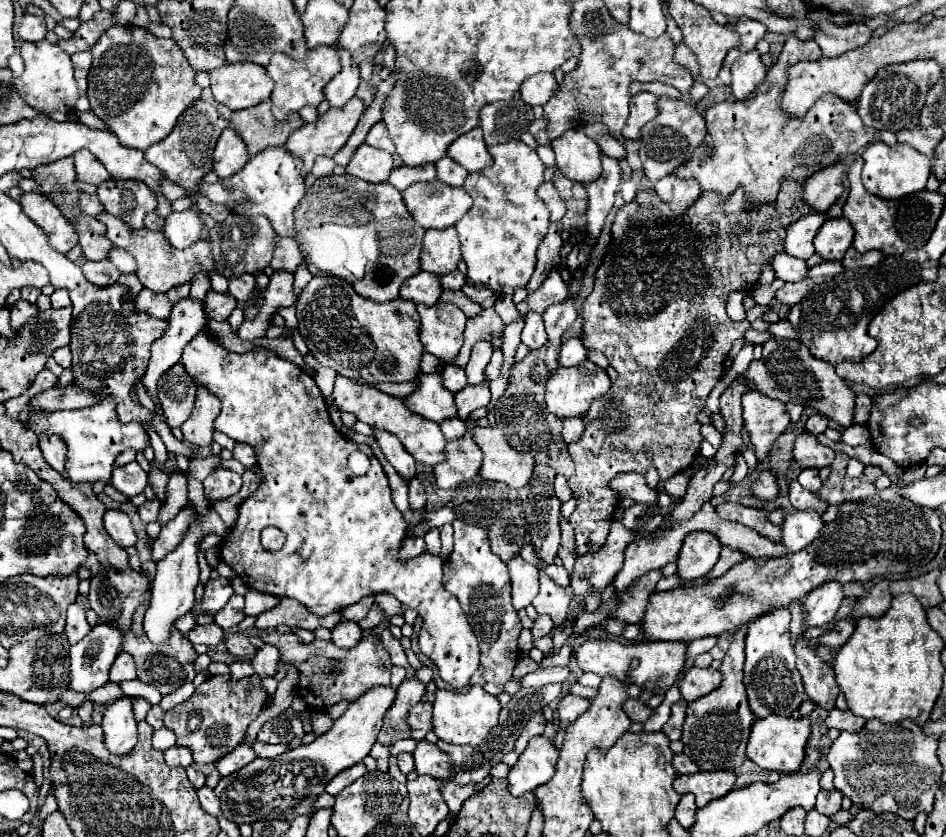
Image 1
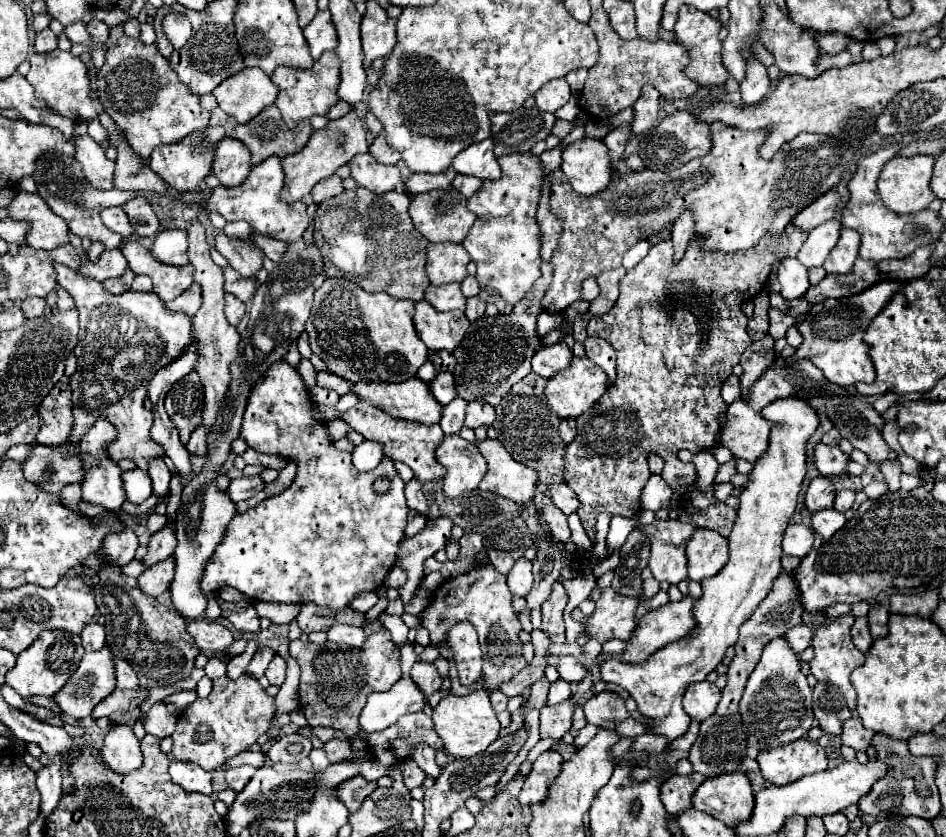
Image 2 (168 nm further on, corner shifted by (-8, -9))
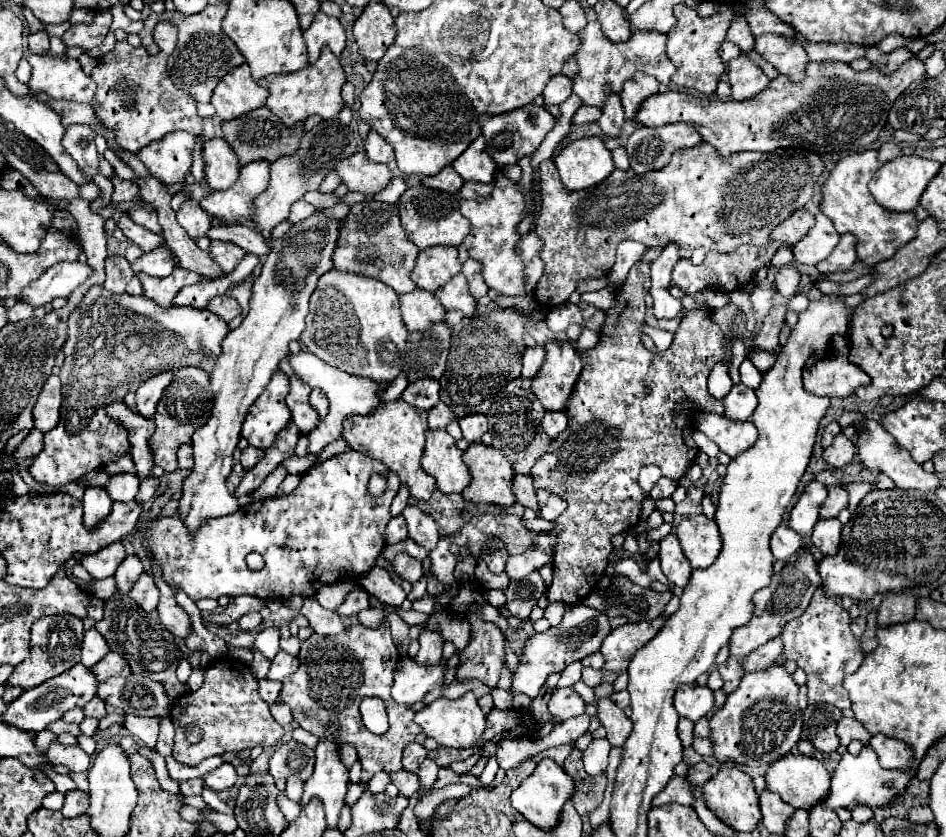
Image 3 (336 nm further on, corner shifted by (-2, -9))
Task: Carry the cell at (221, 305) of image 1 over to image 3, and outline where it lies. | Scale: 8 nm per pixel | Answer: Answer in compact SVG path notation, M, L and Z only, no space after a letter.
M218 296L208 304L208 310L218 314L220 318L224 318L224 322L230 322L232 318L236 318L240 314L240 306L236 300L232 300L230 296Z

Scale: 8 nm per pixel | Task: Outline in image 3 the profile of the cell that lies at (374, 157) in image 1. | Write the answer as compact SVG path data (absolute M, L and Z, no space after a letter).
M358 150L350 158L340 160L336 164L336 174L348 192L362 192L366 196L384 190L392 178L390 168L386 164L370 162L364 150Z

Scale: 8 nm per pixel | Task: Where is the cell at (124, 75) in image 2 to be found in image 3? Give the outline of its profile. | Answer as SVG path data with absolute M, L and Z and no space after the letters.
M118 42L110 54L98 60L90 76L98 84L92 108L126 150L138 152L176 130L186 130L194 136L202 134L202 118L196 114L196 102L172 84L162 52L150 56L142 46L134 48L128 42Z

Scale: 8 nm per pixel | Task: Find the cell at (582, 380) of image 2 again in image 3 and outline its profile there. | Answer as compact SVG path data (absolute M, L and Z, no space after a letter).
M548 340L540 372L532 380L532 392L546 410L562 410L582 370L582 360L568 340Z

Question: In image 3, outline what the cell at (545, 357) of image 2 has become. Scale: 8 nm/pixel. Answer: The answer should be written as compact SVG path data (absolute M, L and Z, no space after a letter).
M534 346L522 352L522 378L534 378L544 362L544 348Z

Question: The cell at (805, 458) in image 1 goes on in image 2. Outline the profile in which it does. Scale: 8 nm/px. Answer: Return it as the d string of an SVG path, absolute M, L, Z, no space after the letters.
M816 444L814 448L814 464L822 476L840 476L846 470L848 456L838 448L838 446L826 446L826 444Z

